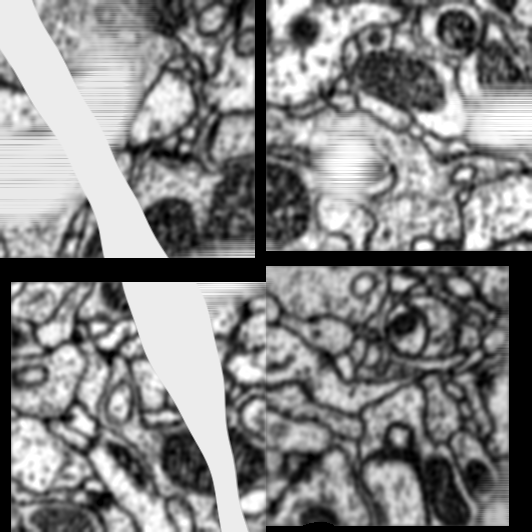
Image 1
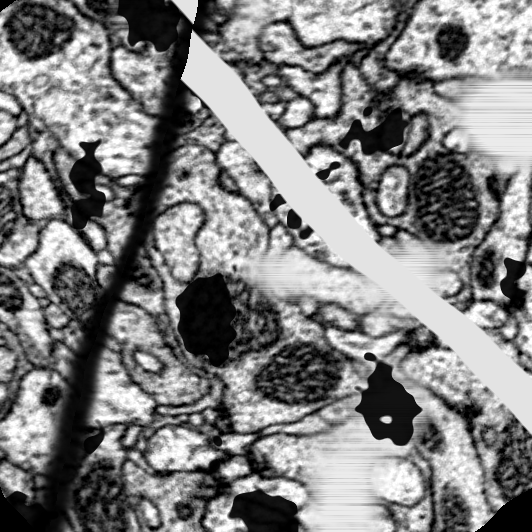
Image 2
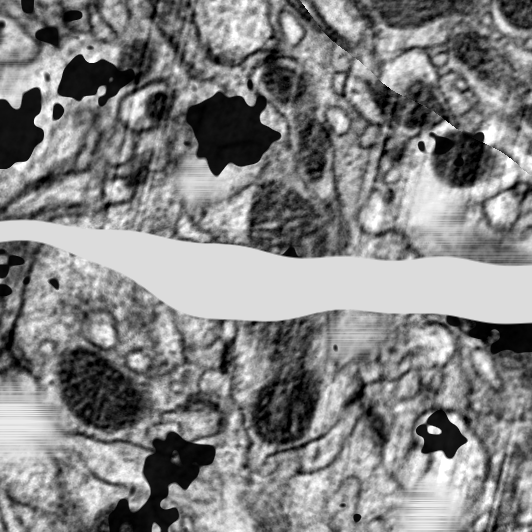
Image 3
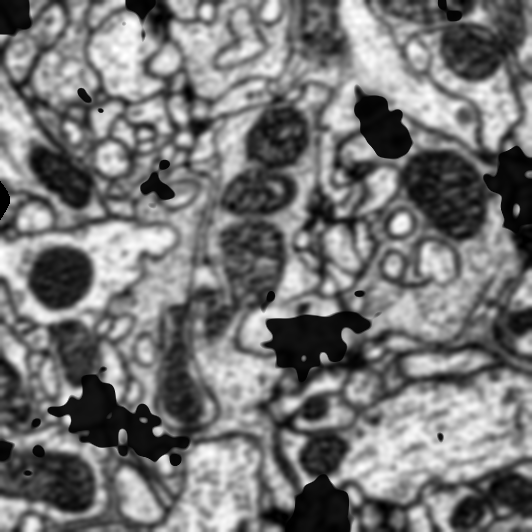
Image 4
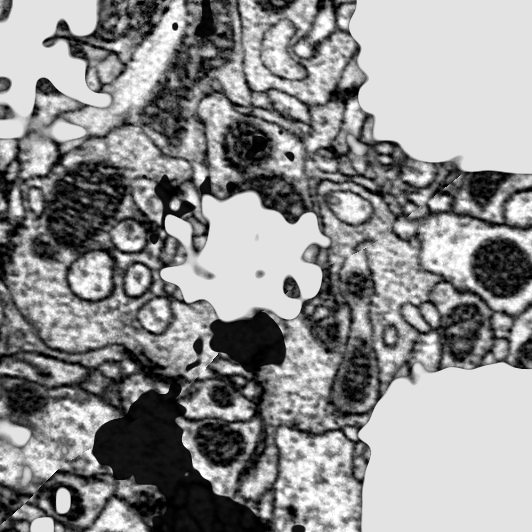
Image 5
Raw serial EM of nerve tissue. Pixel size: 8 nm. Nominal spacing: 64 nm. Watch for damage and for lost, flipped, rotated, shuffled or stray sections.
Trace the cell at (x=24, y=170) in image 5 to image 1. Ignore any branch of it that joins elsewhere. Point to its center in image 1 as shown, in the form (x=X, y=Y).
(x=41, y=461)

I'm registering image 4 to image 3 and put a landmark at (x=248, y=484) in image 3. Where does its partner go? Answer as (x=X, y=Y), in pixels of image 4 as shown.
(x=329, y=72)

